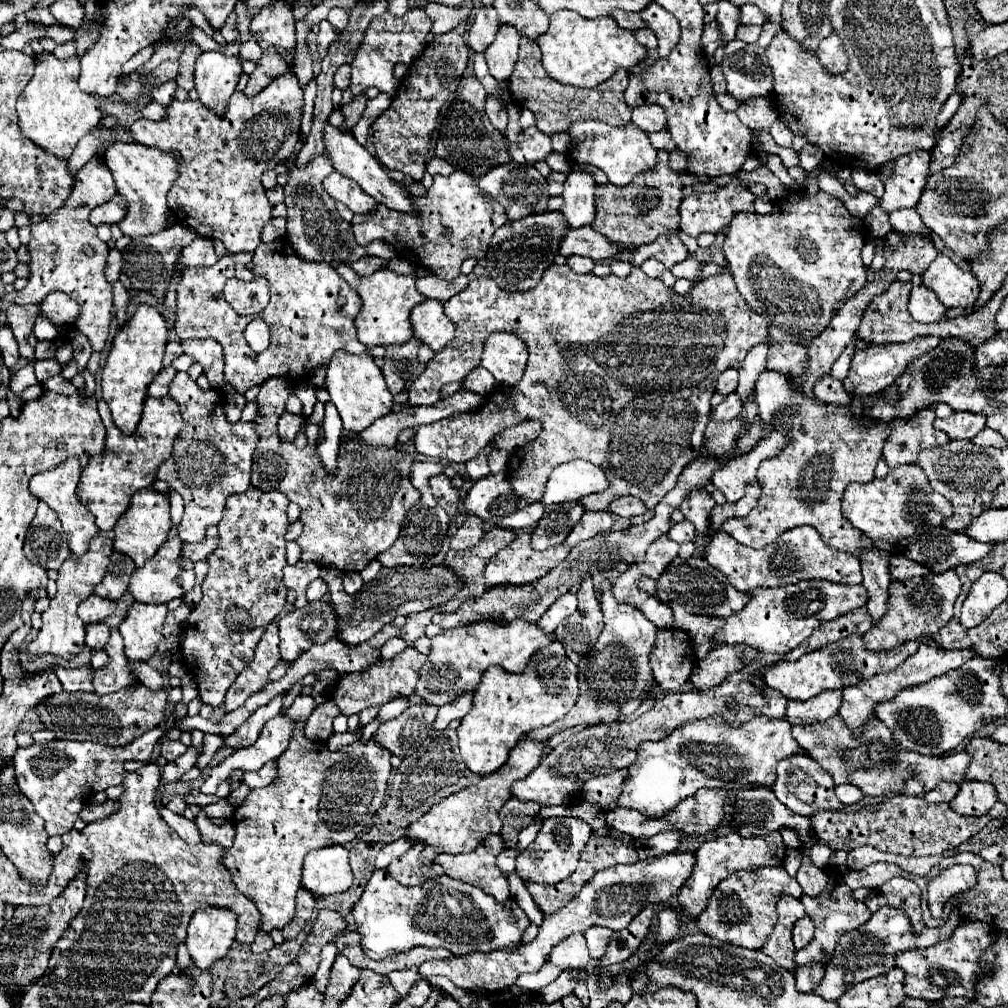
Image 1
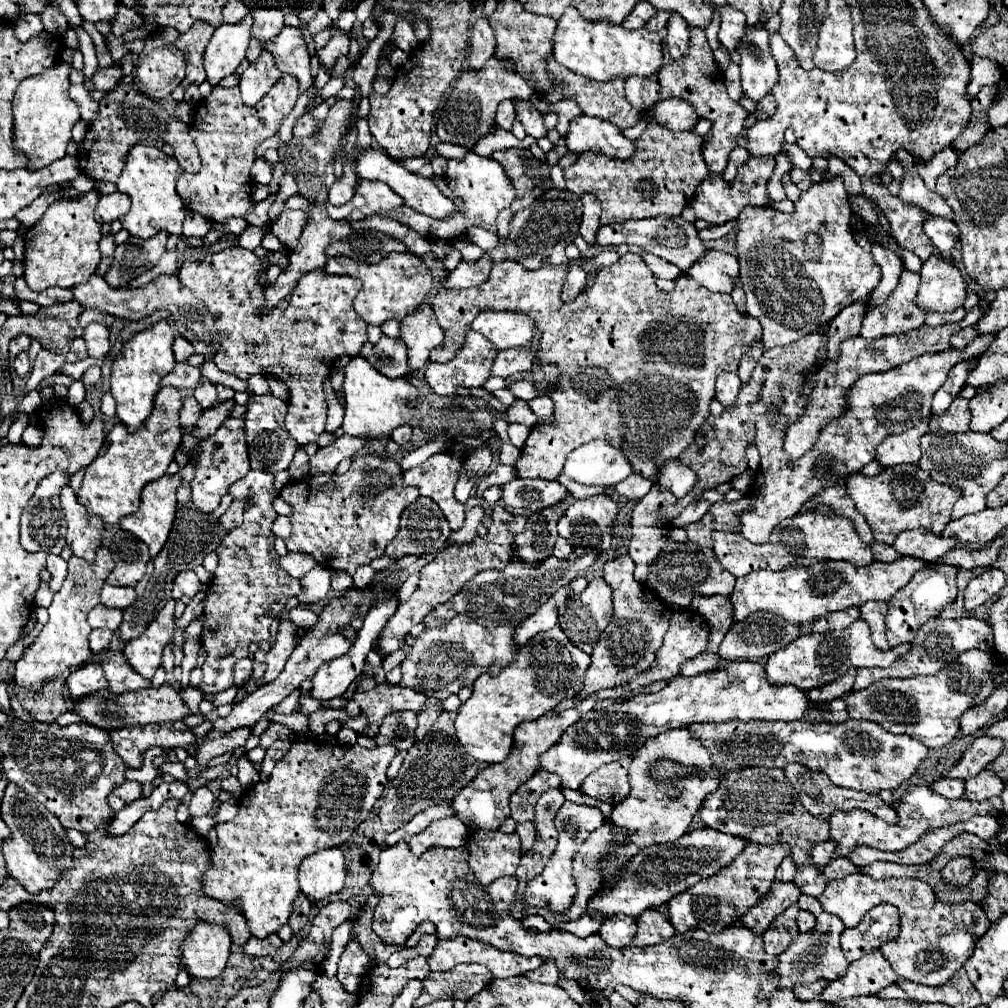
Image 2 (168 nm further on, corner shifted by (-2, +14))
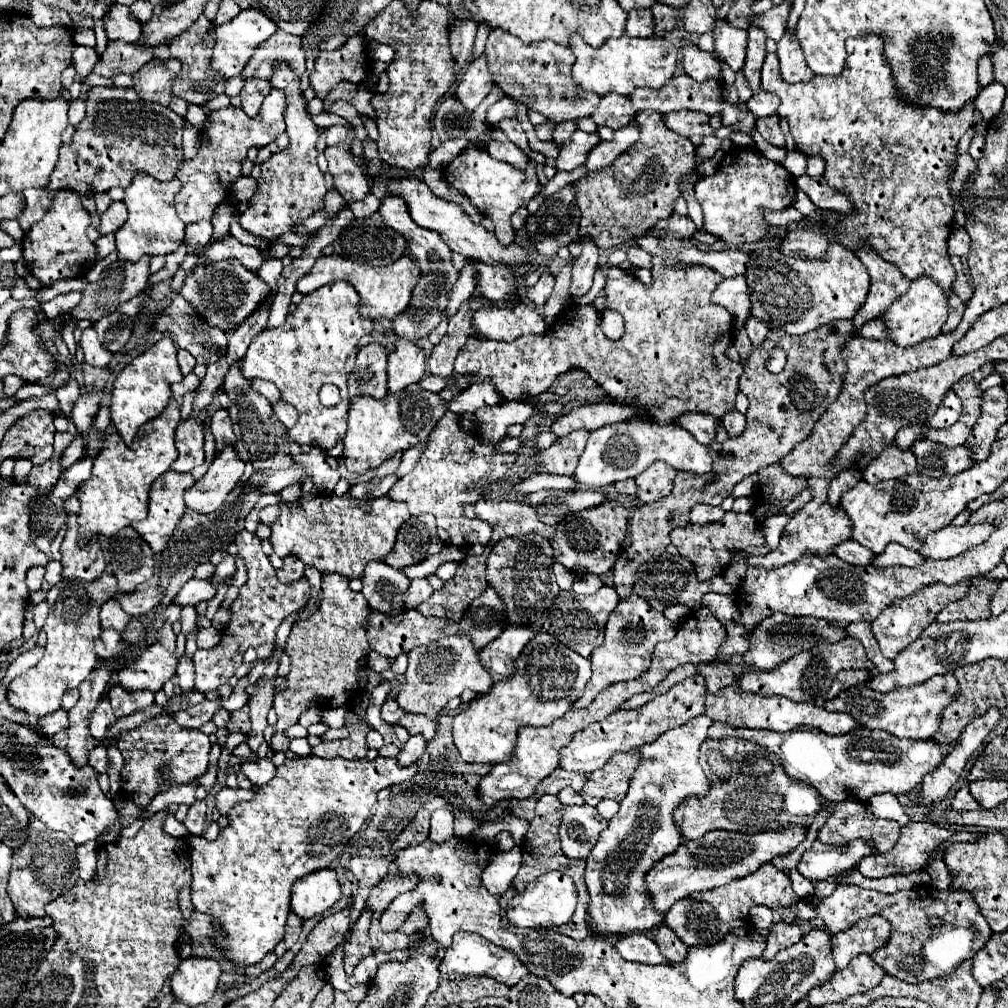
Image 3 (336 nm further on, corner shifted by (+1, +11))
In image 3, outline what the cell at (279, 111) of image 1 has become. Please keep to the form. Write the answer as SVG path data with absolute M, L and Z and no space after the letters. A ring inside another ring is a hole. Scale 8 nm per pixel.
M271 90L265 98L259 116L247 118L241 108L227 106L211 114L211 122L203 128L203 140L197 156L193 160L185 160L175 178L181 180L183 192L175 198L177 214L185 224L193 224L199 220L211 220L215 208L229 196L231 184L239 178L241 160L247 156L249 148L263 148L271 144L279 134L285 132L285 94L279 90Z

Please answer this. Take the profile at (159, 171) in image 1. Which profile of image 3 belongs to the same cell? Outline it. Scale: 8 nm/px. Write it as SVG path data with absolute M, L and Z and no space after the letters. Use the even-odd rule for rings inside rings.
M137 174L131 186L125 188L125 206L129 210L127 222L121 226L117 236L117 254L119 260L137 262L141 256L167 256L171 252L177 252L177 248L183 244L185 236L185 224L175 212L175 194L179 192L181 182L159 182L147 174Z

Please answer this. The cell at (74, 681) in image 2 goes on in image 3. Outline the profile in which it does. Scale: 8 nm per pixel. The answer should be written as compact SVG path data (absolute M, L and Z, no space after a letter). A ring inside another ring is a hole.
M101 698L91 716L91 728L89 728L91 736L95 738L95 746L101 746L107 740L107 732L115 722L117 718L109 706L109 698Z

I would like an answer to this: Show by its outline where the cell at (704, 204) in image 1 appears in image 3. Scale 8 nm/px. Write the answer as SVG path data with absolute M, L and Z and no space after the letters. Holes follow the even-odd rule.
M733 148L725 152L713 176L699 178L695 186L697 200L703 208L703 228L729 244L757 242L769 236L769 224L763 218L763 210L779 212L795 200L795 178L785 170L783 164L767 160L763 154Z

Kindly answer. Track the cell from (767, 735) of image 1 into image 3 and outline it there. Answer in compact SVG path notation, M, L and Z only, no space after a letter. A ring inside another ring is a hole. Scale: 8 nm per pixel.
M711 724L709 738L719 740L727 736L737 736L757 742L757 746L767 748L771 754L777 754L787 776L793 780L803 780L815 786L825 800L859 800L865 802L873 794L891 792L895 796L907 794L923 776L937 770L945 758L943 750L937 748L933 740L901 740L885 730L859 728L843 736L829 736L821 730L793 730L793 732L771 732L771 730L745 730L733 728L729 724Z

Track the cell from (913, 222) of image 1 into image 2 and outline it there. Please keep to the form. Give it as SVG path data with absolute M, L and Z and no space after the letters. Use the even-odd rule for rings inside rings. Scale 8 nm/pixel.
M928 217L924 221L924 233L944 255L950 255L950 249L958 241L958 227L944 217Z

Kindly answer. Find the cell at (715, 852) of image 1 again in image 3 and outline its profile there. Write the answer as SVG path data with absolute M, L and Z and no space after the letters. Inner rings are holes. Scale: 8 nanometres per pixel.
M765 864L757 872L749 874L745 880L735 880L727 886L713 888L709 892L697 892L689 900L679 900L665 914L665 924L689 946L705 946L717 944L725 938L725 934L741 924L749 924L749 910L753 906L767 906L771 910L783 910L797 900L791 890L789 878L775 870L771 864Z

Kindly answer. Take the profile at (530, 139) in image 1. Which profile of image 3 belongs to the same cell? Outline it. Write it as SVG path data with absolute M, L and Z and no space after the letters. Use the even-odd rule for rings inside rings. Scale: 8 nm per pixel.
M505 96L503 100L499 100L497 104L493 104L489 110L487 110L487 120L489 124L499 124L503 118L515 118L517 116L517 104L513 98Z

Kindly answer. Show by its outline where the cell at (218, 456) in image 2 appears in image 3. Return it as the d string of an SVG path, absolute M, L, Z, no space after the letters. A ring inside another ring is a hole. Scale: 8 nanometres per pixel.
M225 446L225 450L211 462L207 474L185 492L187 508L197 514L215 512L241 480L243 468L245 462L237 456L237 450Z

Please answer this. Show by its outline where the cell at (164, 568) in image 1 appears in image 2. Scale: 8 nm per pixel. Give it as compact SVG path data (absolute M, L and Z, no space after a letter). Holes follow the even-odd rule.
M194 571L178 573L176 579L172 581L172 597L174 597L174 599L180 599L182 595L194 597L194 595L198 593L198 585L200 585L200 579L196 577Z

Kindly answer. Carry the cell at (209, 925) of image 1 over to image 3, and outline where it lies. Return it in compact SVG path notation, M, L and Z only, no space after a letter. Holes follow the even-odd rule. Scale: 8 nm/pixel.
M185 958L171 976L171 994L187 1006L207 1004L217 988L221 968L209 958Z

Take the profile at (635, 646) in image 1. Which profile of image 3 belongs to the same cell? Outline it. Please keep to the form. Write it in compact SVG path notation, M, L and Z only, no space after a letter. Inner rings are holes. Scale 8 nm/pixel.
M631 594L629 600L621 600L615 612L609 616L603 646L595 648L591 654L591 664L593 664L593 676L589 684L593 688L591 700L611 684L633 680L639 678L643 672L647 672L655 644L663 640L671 640L675 632L677 632L677 624L667 620L663 612L653 610L643 598Z

